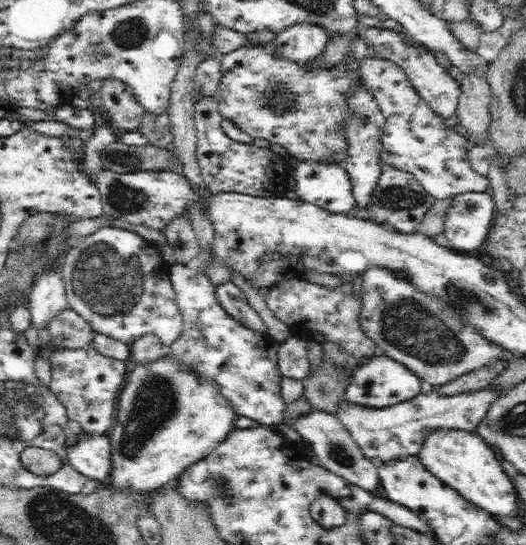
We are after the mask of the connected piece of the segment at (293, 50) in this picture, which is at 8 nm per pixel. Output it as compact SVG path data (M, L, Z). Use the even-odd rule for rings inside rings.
M303 21L303 23L285 27L276 35L273 44L281 57L306 65L323 53L325 43L329 39L323 27L312 21Z

